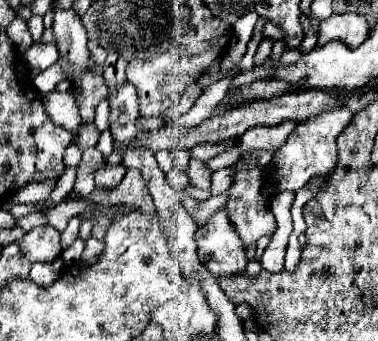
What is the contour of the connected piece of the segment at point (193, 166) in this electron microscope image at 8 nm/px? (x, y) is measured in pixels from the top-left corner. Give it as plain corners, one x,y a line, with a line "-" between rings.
195,158
189,160
189,182
193,186
197,186
201,190
209,190
211,188
211,174
213,172
203,162
199,162

